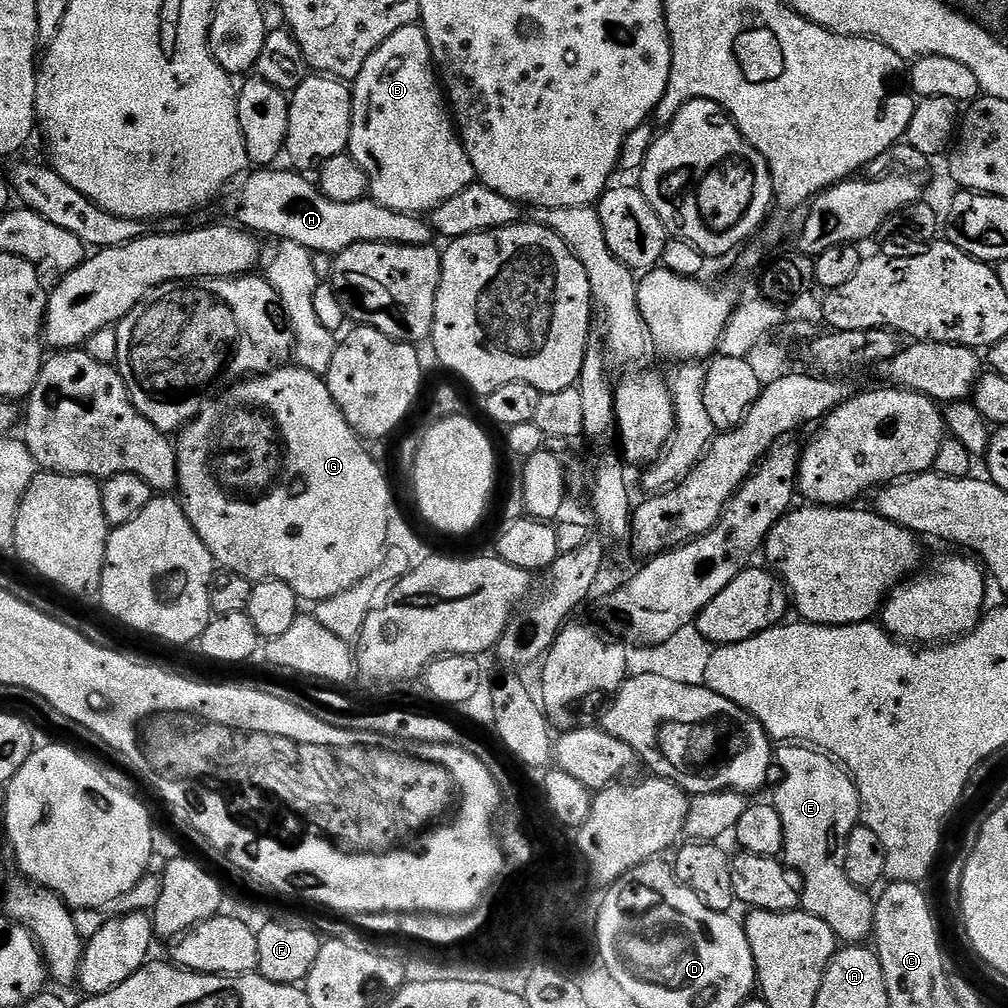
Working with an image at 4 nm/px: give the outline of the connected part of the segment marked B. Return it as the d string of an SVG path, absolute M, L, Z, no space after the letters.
M419 23L390 34L390 38L366 58L366 66L362 66L362 74L358 74L352 88L352 129L347 155L358 162L366 174L371 199L395 212L430 214L442 206L446 198L454 198L454 194L462 194L462 190L477 183L476 171L454 127L437 69L432 63L428 39Z

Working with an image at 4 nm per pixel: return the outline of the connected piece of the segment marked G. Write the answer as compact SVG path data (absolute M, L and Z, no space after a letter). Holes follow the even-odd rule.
M285 366L263 376L245 378L221 392L224 393L217 400L209 399L204 409L180 429L180 441L177 439L174 444L178 462L178 499L184 506L186 518L190 518L190 526L198 538L202 538L206 550L210 550L213 561L221 569L242 574L242 578L253 582L286 582L286 586L290 586L304 602L334 598L334 594L342 594L342 590L362 582L370 570L381 564L389 547L388 523L394 516L392 492L381 465L370 458L365 441L346 422L342 410L338 410L327 383L302 367ZM236 398L248 398L274 410L290 450L286 474L276 476L274 494L258 504L246 506L240 502L228 504L218 486L214 486L208 468L202 466L206 462L210 438L214 438L214 450L228 446L234 440L236 430L228 426L230 422L220 422L220 412L228 406L236 406Z

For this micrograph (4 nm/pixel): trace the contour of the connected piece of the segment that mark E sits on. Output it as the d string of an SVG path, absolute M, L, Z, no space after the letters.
M792 742L775 753L774 764L777 769L784 771L784 777L776 788L776 800L774 806L778 810L778 818L782 818L782 830L784 831L783 859L787 867L798 877L802 887L799 889L800 908L809 912L814 918L822 918L826 926L835 934L837 941L848 946L860 946L864 940L873 935L874 914L876 905L873 897L865 889L854 886L850 878L846 878L844 869L844 855L846 854L846 842L850 834L861 823L860 795L851 776L837 761L833 760L827 752L821 752L811 746L801 746Z

